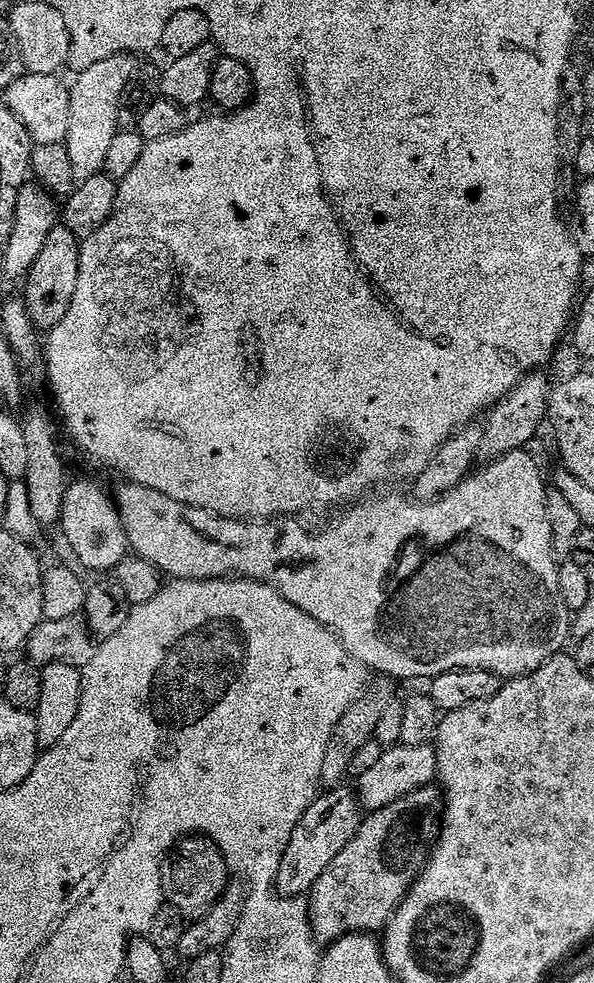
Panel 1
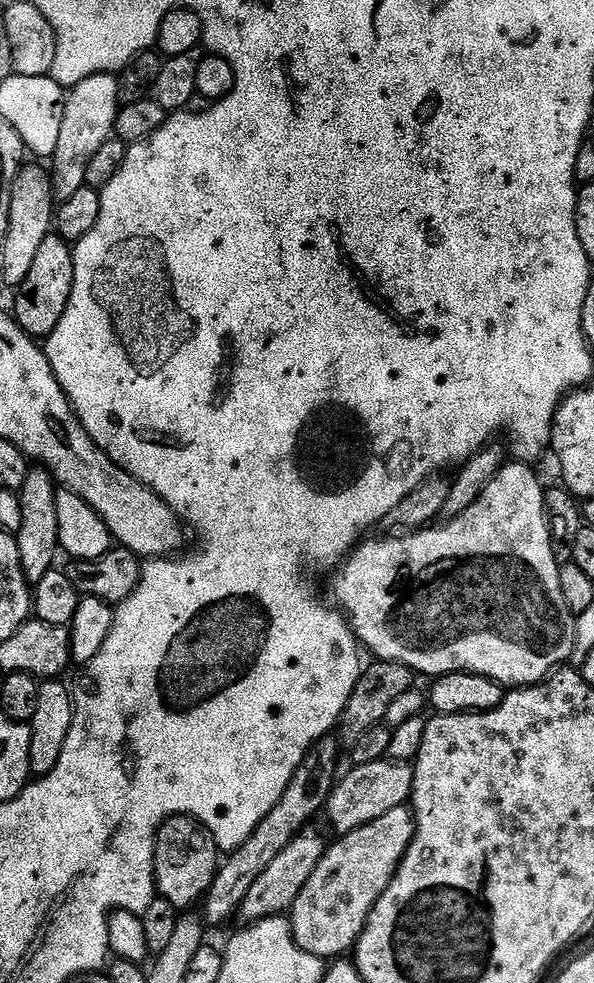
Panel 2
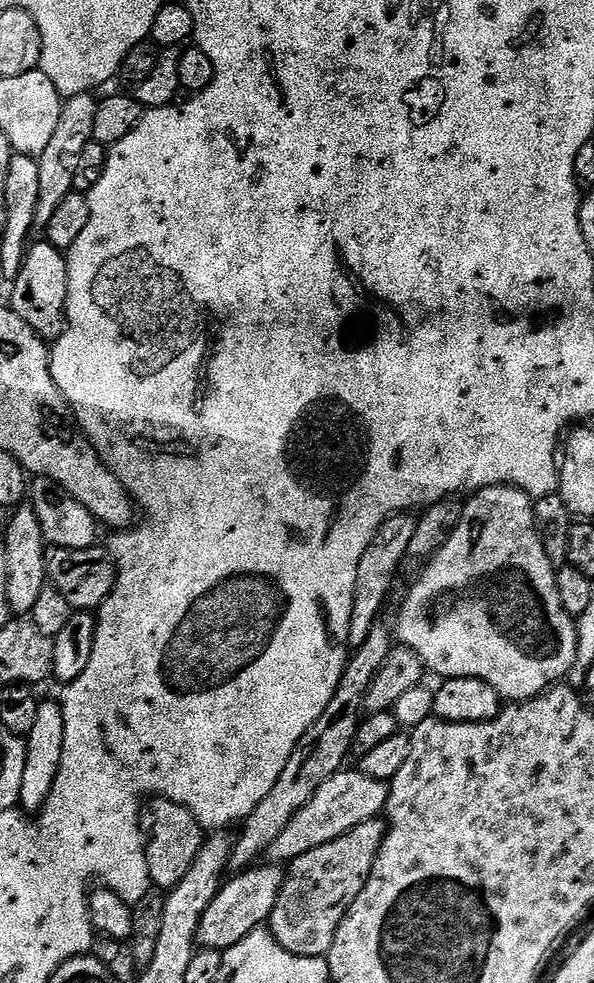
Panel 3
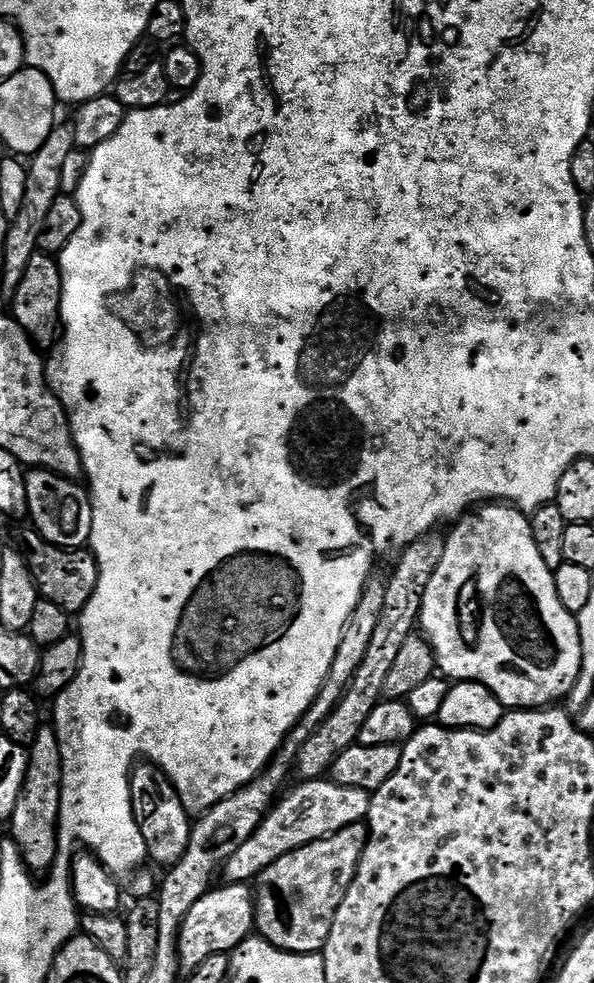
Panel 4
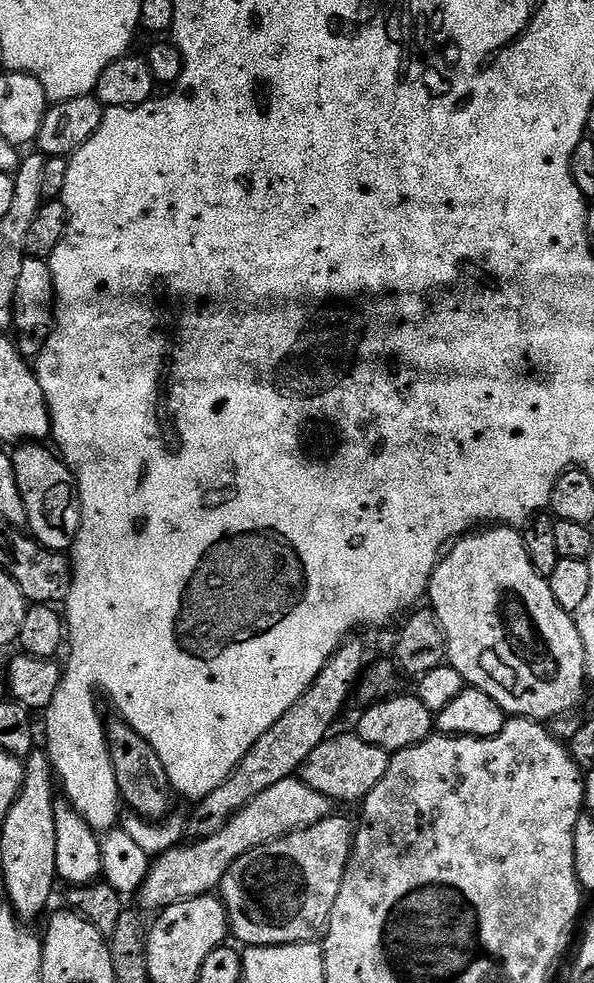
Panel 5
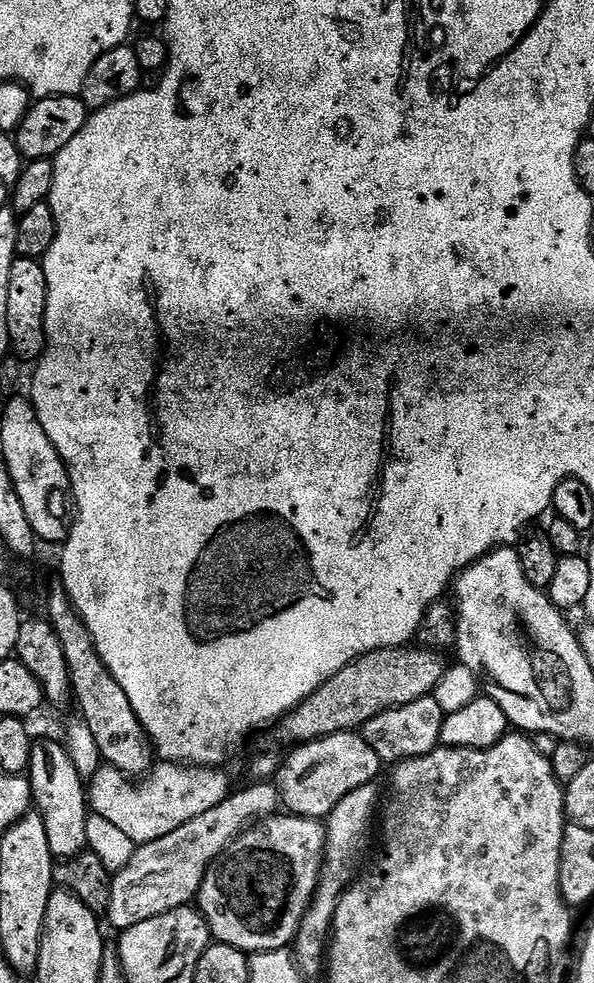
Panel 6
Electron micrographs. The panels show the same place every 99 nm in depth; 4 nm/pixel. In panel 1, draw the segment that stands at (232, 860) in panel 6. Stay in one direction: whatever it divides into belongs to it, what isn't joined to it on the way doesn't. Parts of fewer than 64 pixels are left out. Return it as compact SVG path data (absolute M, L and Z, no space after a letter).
M436 786L414 790L414 794L406 794L406 798L398 798L398 802L390 802L390 806L365 815L360 821L358 834L350 842L350 846L346 846L346 850L342 850L342 854L338 854L338 858L330 862L322 878L314 882L307 897L312 938L317 945L331 946L344 936L353 934L379 933L412 889L412 883L423 872L430 855L430 845L440 838L443 819L444 793Z

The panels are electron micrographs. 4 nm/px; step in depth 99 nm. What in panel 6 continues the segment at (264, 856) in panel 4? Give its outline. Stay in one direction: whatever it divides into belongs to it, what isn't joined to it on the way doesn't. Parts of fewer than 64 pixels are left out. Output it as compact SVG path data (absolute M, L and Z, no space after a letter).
M252 782L249 788L233 791L220 805L192 818L178 830L157 841L139 845L125 868L112 877L106 920L116 930L123 930L146 922L146 918L158 918L158 914L191 905L200 895L202 878L208 867L227 852L233 840L248 831L251 825L277 815L280 807L280 794L275 783Z

